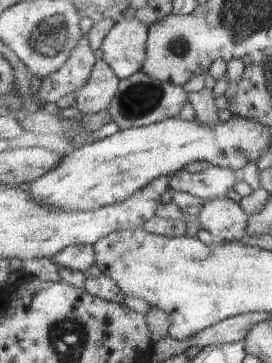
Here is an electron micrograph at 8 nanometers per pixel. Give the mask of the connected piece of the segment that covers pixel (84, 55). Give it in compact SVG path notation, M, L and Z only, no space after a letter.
M86 34L77 48L73 48L65 66L50 76L52 89L37 94L40 103L57 102L63 96L76 95L89 82L96 62L97 58Z

